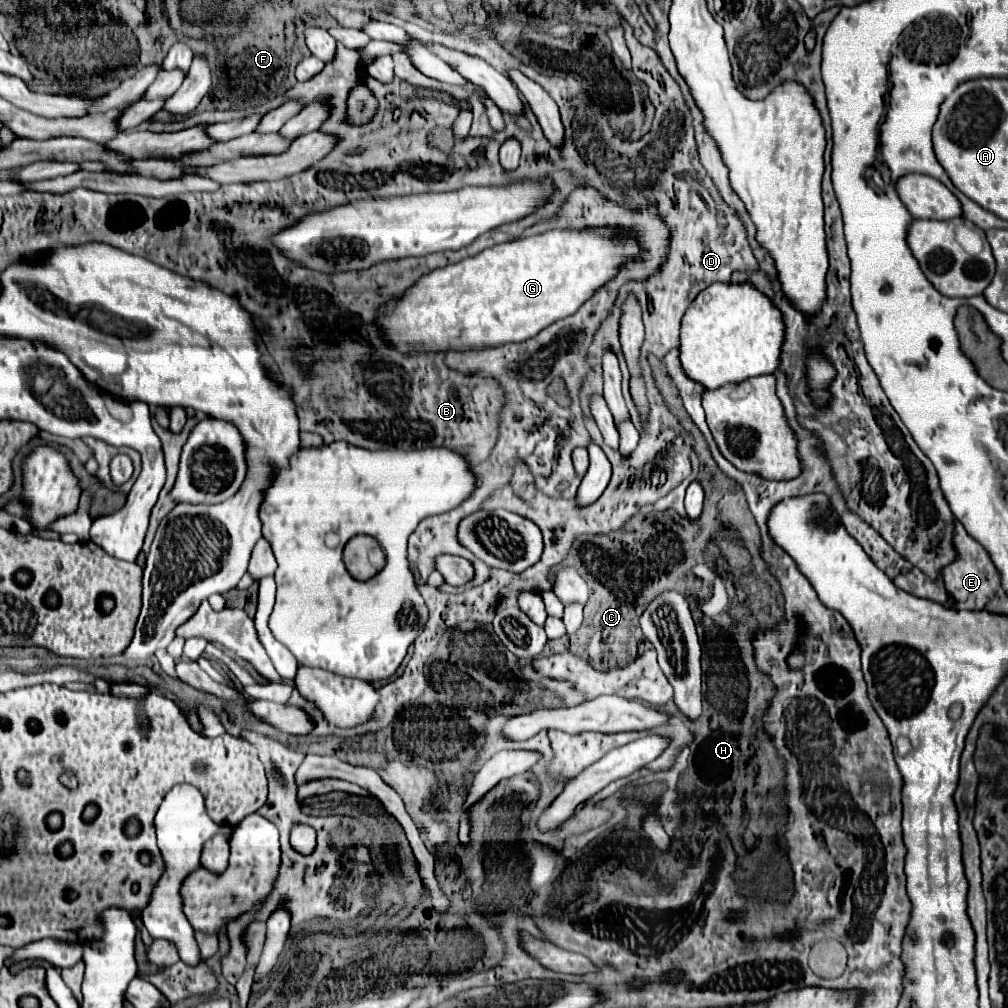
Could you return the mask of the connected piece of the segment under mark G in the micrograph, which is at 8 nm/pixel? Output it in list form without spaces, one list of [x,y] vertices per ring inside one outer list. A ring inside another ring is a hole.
[[[597,226],[581,230],[549,230],[545,234],[495,244],[473,258],[439,268],[423,276],[403,298],[389,302],[383,310],[383,330],[399,350],[423,346],[423,350],[471,350],[523,342],[557,320],[575,314],[601,286],[609,284],[627,262],[643,258],[643,246],[635,230],[621,226]]]

